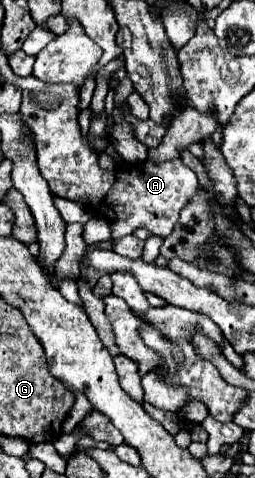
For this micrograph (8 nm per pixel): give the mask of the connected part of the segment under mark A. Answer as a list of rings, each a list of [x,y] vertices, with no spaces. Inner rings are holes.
[[[33,75],[23,79],[31,81],[25,81],[21,87],[23,101],[19,113],[33,131],[39,169],[49,183],[49,191],[55,197],[85,205],[93,215],[105,217],[111,227],[111,239],[131,235],[137,227],[145,227],[153,235],[167,237],[179,219],[179,211],[199,187],[197,175],[181,159],[163,163],[143,161],[141,165],[131,165],[131,169],[119,167],[113,171],[103,171],[99,167],[97,153],[81,137],[81,127],[77,121],[79,95],[75,85],[47,85]]]

